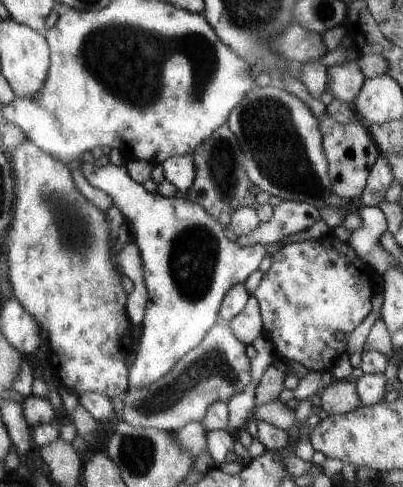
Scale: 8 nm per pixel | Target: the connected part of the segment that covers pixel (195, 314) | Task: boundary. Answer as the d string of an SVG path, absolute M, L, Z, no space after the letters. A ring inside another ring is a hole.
M84 164L84 178L103 190L126 222L134 226L135 244L142 257L142 270L147 288L147 307L140 325L136 358L127 373L128 391L146 388L160 380L220 321L219 308L224 295L238 283L244 283L259 269L266 254L264 245L238 246L226 238L226 227L199 204L177 194L165 198L149 193L128 176L124 166L108 164L102 168Z

